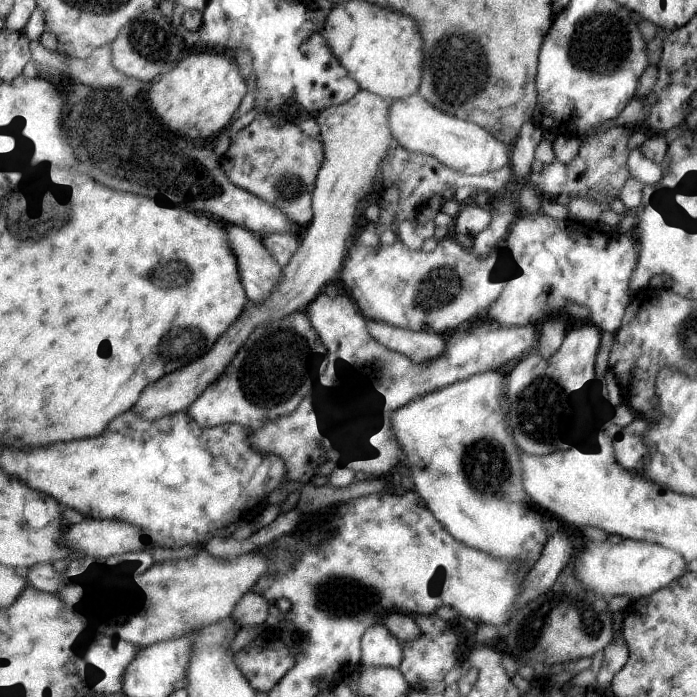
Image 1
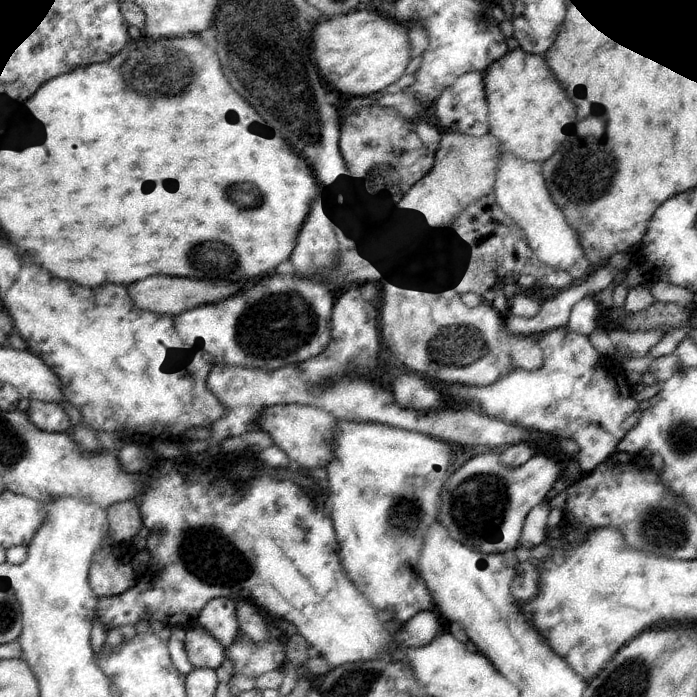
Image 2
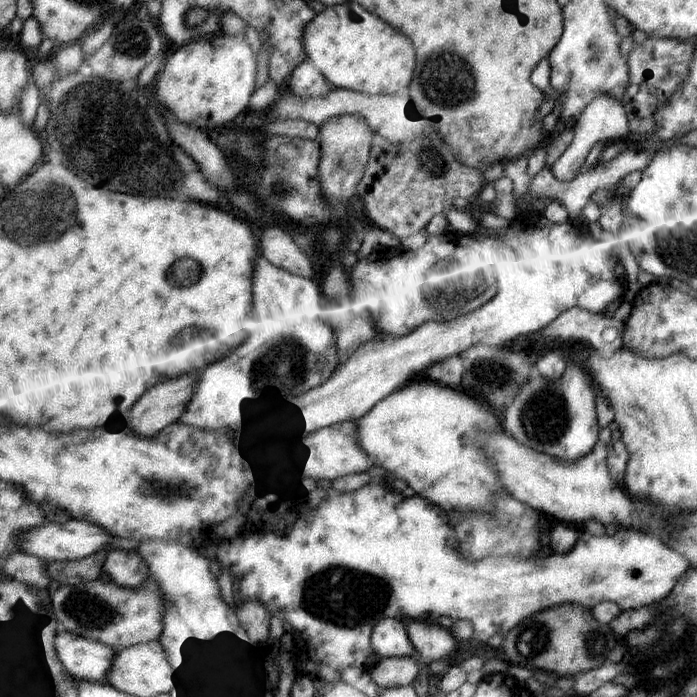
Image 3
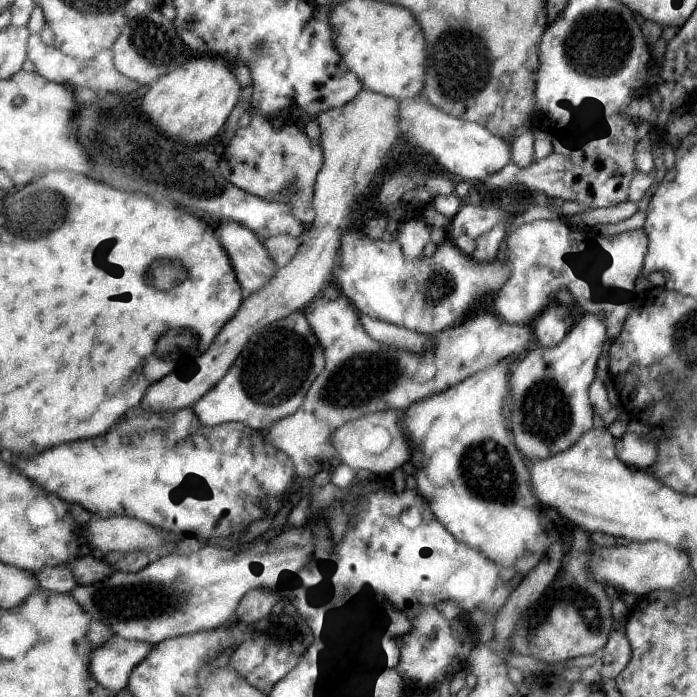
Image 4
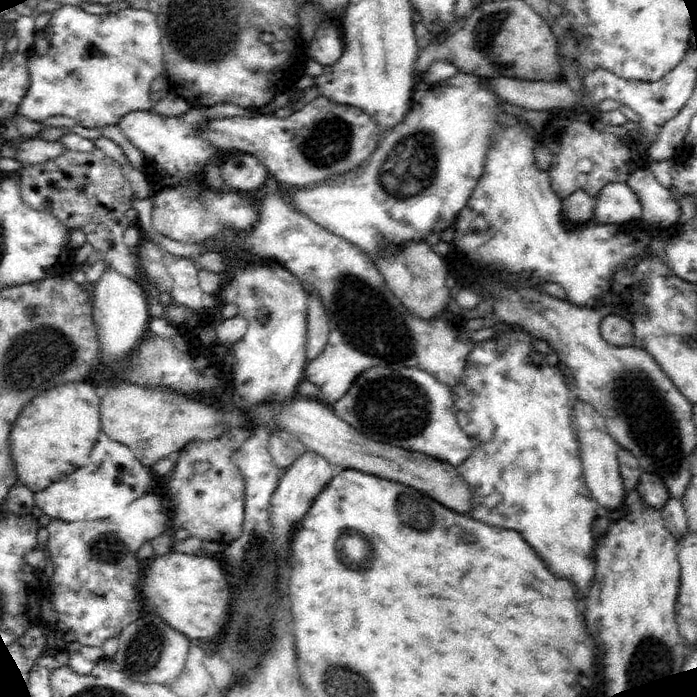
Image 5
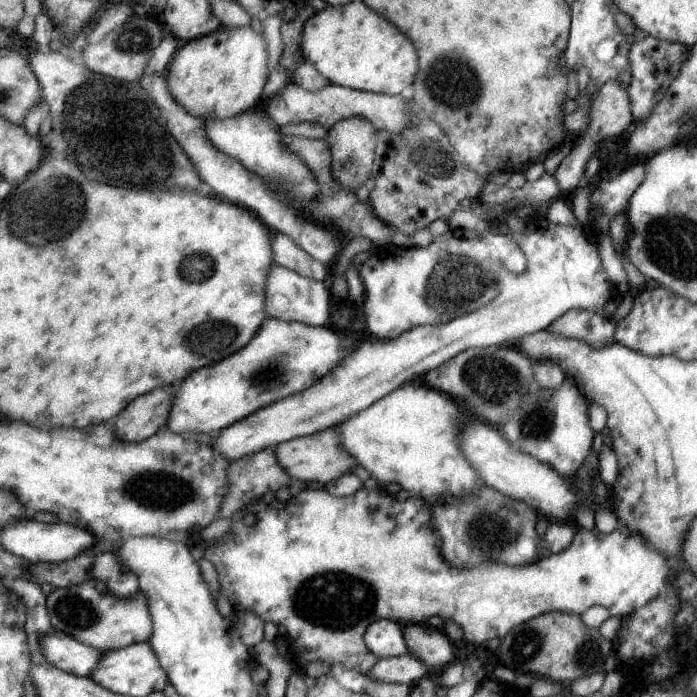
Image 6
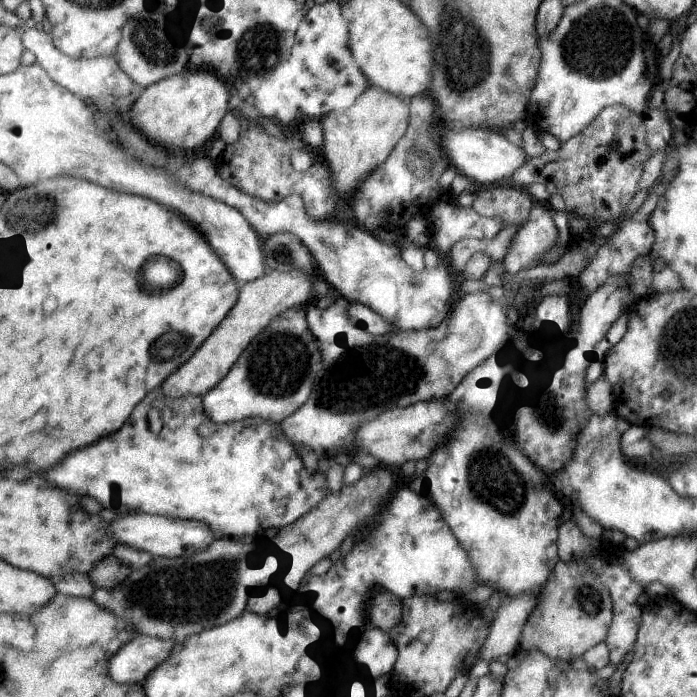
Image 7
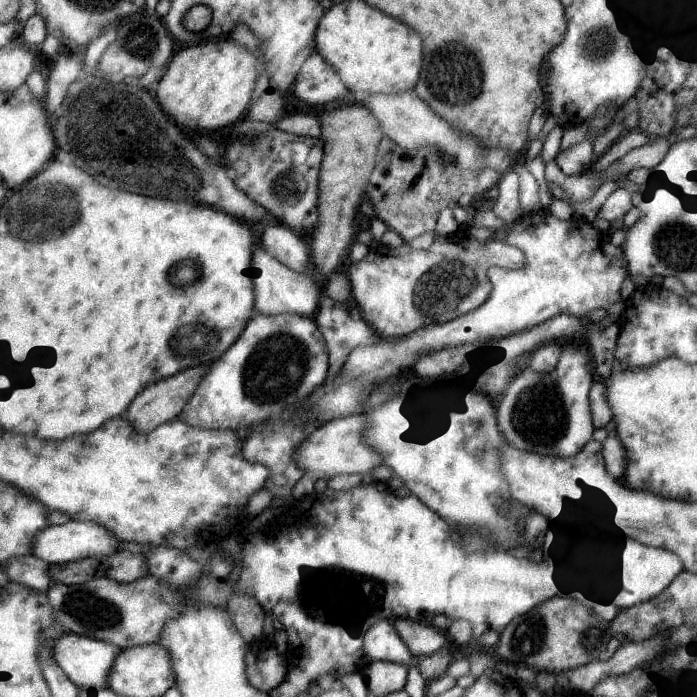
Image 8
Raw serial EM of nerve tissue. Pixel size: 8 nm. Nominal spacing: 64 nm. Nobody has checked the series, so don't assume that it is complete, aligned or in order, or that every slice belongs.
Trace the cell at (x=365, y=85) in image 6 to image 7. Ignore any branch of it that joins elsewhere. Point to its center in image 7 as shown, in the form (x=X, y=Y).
(x=393, y=48)

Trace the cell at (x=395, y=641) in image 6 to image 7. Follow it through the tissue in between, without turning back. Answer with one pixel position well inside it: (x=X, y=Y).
(x=375, y=655)

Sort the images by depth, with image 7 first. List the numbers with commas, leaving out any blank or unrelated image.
7, 5, 4, 1, 2, 8, 3, 6

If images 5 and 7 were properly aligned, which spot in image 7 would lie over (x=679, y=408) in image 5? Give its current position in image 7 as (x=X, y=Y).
(x=164, y=629)

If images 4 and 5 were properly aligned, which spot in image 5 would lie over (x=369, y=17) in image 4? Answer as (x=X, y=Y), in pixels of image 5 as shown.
(x=36, y=460)

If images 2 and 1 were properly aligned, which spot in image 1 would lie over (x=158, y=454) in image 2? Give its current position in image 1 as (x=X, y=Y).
(x=242, y=538)

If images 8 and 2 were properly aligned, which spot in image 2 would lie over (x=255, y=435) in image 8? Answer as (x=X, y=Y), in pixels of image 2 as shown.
(x=224, y=373)

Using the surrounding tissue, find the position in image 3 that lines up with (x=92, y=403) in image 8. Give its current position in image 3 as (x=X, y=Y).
(x=98, y=401)

